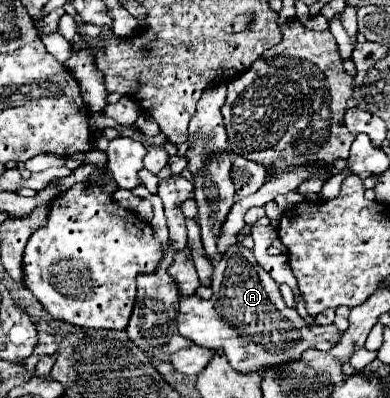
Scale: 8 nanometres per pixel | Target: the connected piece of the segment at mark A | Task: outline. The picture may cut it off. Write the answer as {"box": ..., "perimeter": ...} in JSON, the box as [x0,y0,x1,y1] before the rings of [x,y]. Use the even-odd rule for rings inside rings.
{"box":[178,243,322,371],"perimeter":[[[242,243],[234,245],[216,265],[212,297],[180,297],[178,333],[192,343],[208,349],[224,349],[236,371],[260,371],[266,365],[282,365],[300,359],[302,351],[322,339],[320,327],[308,325],[296,309],[286,307],[278,283],[256,263],[254,253]],[[282,311],[290,311],[282,317]]]}

